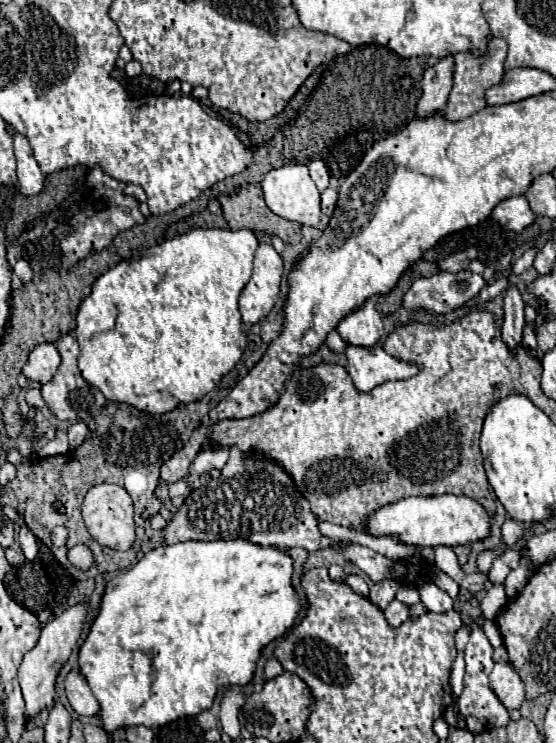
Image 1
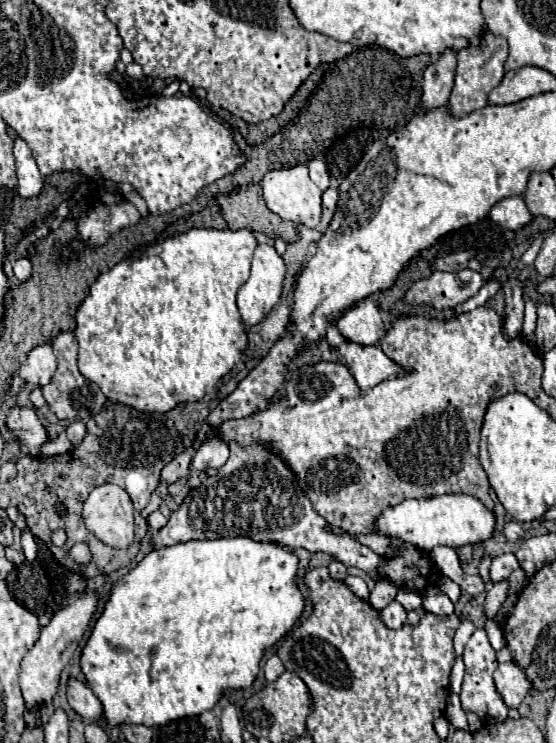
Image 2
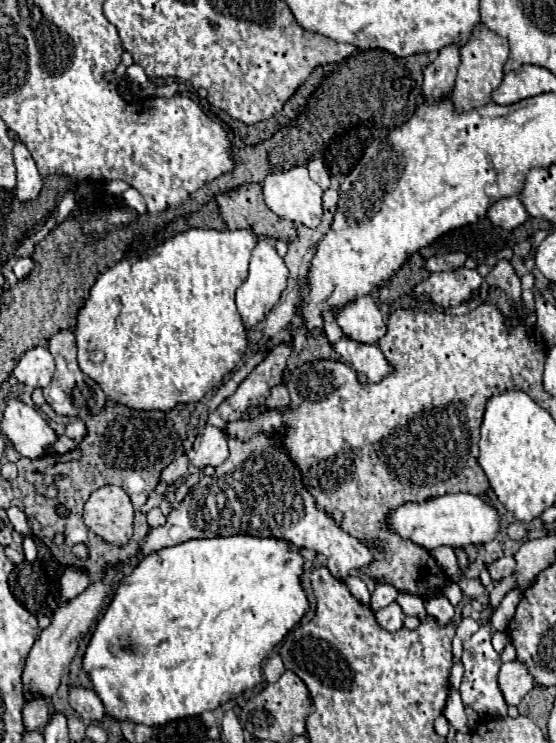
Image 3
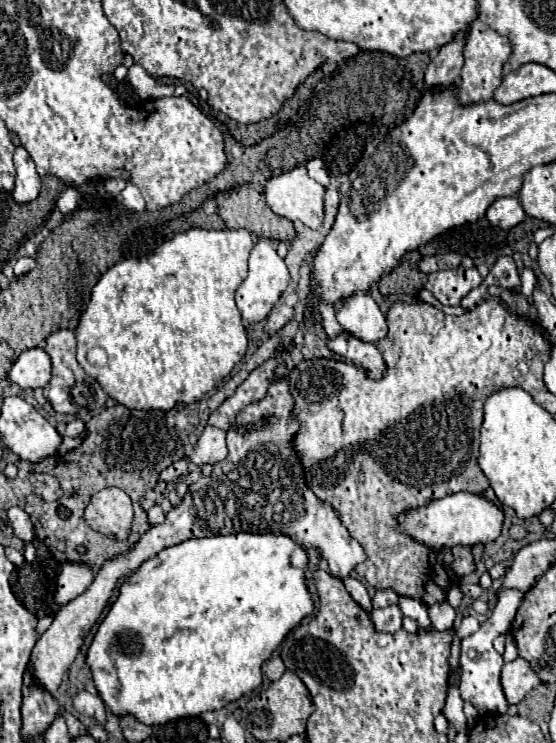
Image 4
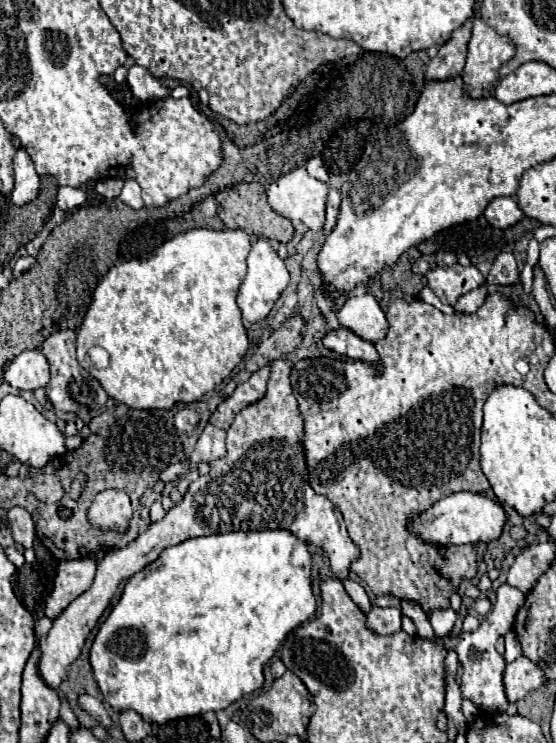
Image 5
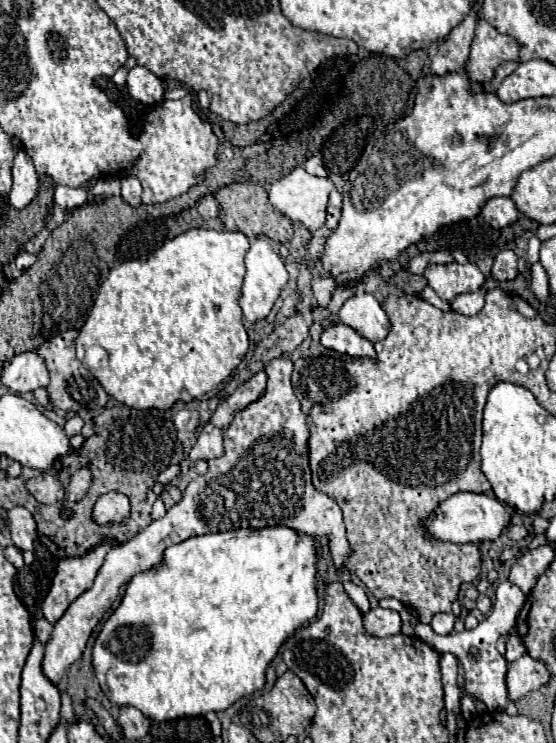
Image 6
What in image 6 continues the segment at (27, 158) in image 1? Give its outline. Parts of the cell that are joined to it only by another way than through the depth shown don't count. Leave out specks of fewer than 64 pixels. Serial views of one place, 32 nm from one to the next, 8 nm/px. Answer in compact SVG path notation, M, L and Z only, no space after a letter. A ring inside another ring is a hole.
M18 150L14 158L12 176L14 176L14 186L10 192L10 204L20 210L26 204L30 204L30 200L38 192L38 174L34 170L32 158L24 150Z

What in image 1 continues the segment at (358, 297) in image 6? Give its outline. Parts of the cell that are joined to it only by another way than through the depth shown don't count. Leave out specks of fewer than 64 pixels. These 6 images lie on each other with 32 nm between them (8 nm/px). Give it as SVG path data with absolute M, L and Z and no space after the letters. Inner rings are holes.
M372 300L364 302L364 306L358 308L356 312L348 314L338 324L336 330L346 344L362 346L362 348L372 348L380 340L380 336L384 334L382 316L376 310Z

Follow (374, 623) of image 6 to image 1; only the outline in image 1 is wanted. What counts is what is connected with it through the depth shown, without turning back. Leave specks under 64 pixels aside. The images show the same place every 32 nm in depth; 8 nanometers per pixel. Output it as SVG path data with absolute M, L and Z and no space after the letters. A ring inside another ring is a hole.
M392 600L392 602L388 604L388 608L384 610L384 616L386 616L386 620L388 620L390 626L400 626L404 620L408 620L410 608L408 608L406 604L398 602L398 600Z

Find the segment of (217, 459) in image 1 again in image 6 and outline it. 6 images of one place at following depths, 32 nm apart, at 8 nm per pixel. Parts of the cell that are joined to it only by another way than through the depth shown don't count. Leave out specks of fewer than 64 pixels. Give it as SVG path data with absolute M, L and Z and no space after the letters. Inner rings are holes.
M206 424L202 434L198 436L196 446L190 450L190 460L212 460L224 454L224 432L214 424Z

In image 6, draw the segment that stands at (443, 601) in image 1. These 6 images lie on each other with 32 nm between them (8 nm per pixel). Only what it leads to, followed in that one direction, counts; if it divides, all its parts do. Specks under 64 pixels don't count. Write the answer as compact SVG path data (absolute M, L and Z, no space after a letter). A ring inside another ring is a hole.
M438 612L436 616L432 616L430 626L432 626L432 630L434 630L436 634L446 636L446 634L450 634L450 632L452 632L454 622L456 622L456 616L454 616L452 612Z

